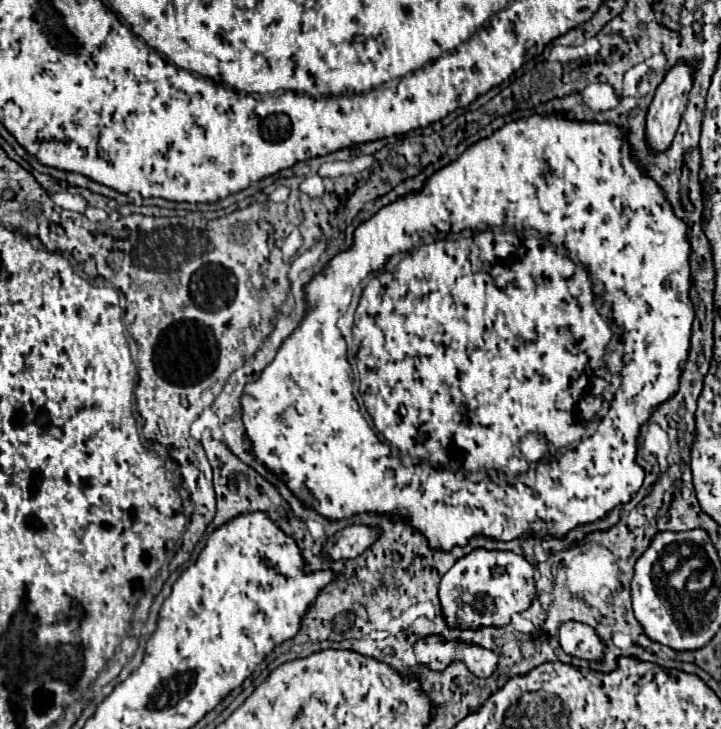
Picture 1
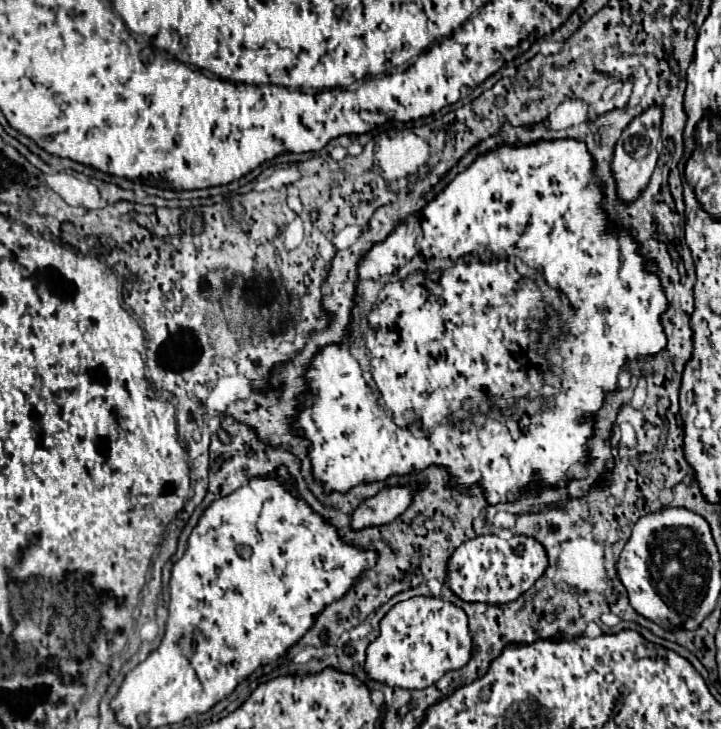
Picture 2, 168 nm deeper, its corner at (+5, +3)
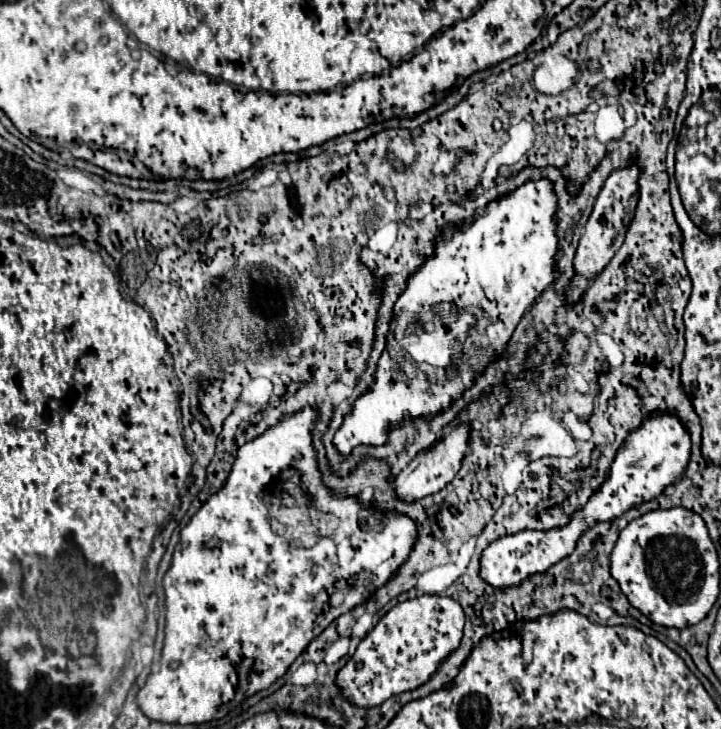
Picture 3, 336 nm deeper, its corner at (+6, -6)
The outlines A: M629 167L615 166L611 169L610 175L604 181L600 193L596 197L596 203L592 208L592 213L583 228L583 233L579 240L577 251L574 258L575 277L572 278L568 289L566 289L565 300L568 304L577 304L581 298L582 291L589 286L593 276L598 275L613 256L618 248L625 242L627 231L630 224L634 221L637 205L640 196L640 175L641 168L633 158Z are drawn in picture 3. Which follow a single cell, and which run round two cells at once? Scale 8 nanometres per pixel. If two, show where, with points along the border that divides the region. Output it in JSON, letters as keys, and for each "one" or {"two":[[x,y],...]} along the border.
{"A":"one"}

